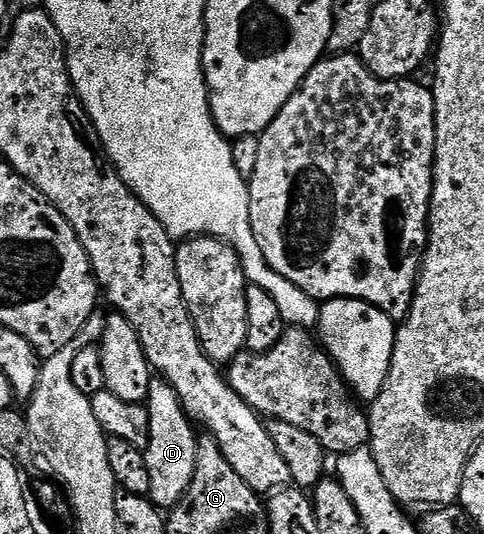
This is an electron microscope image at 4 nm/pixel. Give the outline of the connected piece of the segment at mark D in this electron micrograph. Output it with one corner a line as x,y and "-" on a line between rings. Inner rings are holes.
152,380
145,402
149,411
149,443
143,458
149,467
149,496
161,511
170,511
189,491
197,467
199,437
196,426
187,417
177,399
177,391
168,381

